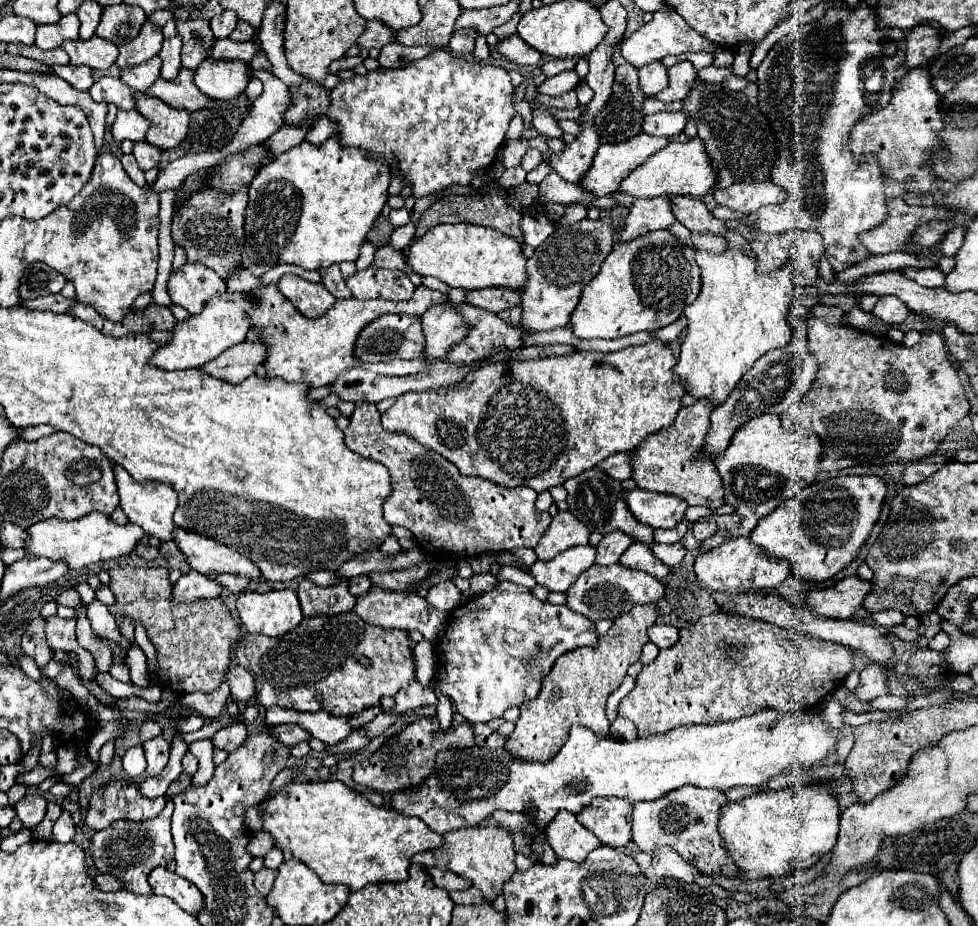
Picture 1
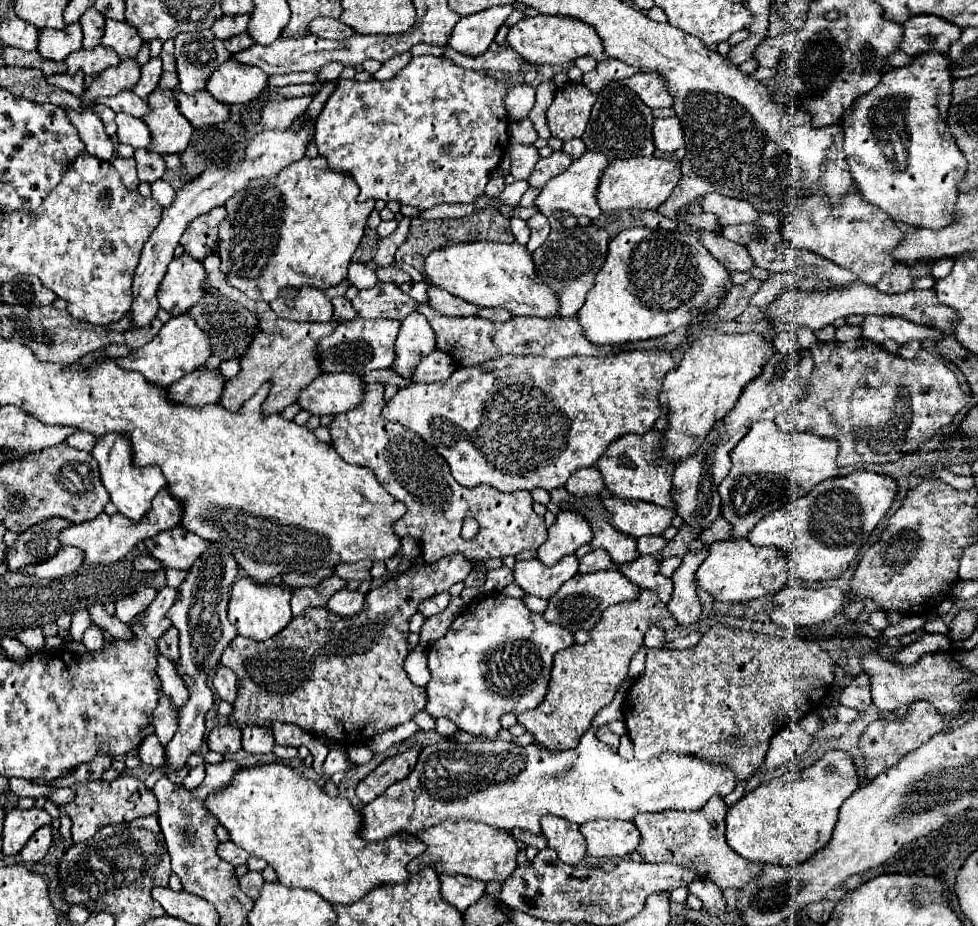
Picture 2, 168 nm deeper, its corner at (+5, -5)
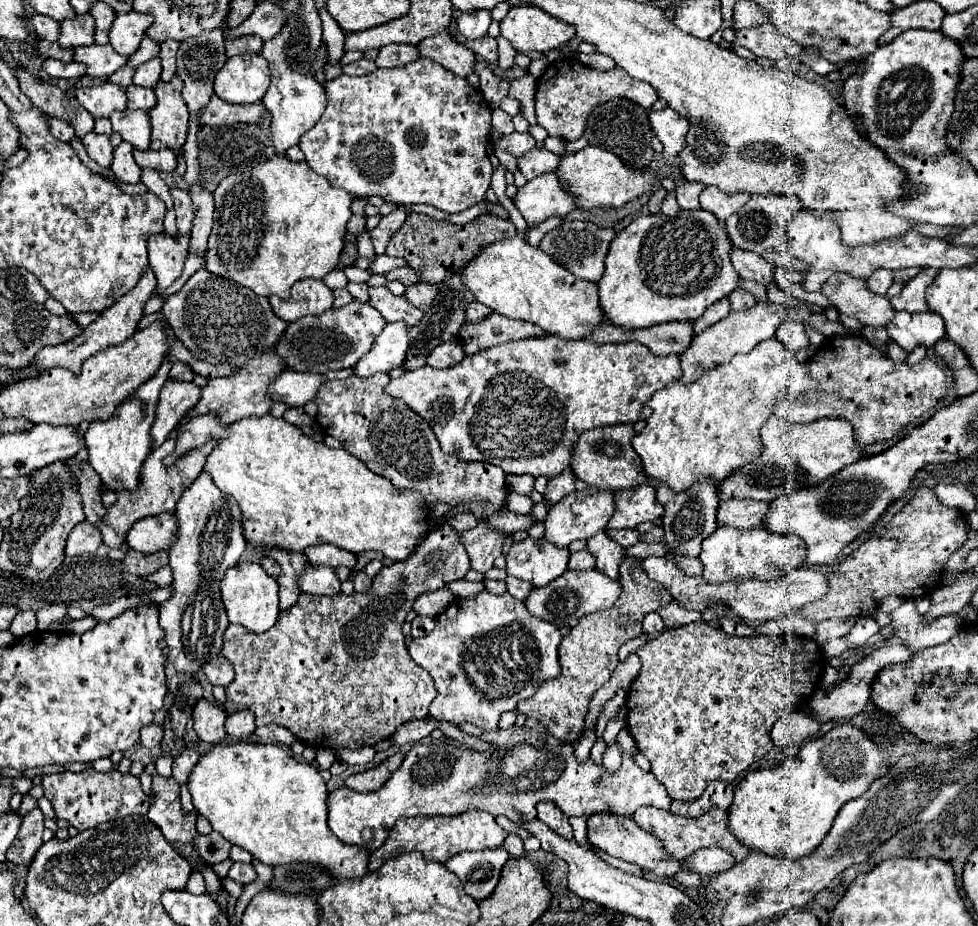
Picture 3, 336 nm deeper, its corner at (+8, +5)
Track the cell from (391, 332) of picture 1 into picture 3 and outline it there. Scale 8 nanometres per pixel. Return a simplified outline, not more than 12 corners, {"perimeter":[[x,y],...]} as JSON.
{"perimeter":[[367,302],[291,322],[287,368],[353,368],[385,318]]}

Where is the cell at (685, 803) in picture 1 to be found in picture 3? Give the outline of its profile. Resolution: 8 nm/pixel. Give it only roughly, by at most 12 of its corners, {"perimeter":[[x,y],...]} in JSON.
{"perimeter":[[641,806],[633,820],[663,842],[667,856],[709,846],[725,848],[735,864],[749,848],[727,828],[727,812],[699,818]]}

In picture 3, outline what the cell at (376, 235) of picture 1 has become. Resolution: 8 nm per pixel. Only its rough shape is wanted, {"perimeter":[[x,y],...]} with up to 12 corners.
{"perimeter":[[345,236],[337,268],[351,266],[357,258],[357,236]]}

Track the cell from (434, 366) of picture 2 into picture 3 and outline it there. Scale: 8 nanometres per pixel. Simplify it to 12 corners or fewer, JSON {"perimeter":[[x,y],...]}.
{"perimeter":[[457,340],[439,344],[427,364],[449,368],[465,358]]}

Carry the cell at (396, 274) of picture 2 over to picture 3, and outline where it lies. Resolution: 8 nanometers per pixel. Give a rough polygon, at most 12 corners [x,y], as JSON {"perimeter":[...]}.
{"perimeter":[[409,266],[387,272],[389,280],[405,286],[419,282],[419,276]]}

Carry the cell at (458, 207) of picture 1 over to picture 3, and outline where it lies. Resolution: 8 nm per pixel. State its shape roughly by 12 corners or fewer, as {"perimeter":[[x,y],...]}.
{"perimeter":[[411,212],[385,254],[439,284],[473,254],[511,238],[511,220],[451,224]]}

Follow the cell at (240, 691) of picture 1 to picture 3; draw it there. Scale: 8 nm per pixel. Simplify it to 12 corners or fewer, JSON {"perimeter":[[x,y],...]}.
{"perimeter":[[223,656],[203,666],[213,686],[229,686],[235,678],[233,666]]}

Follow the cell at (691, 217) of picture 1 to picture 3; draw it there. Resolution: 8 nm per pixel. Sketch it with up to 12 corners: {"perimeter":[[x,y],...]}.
{"perimeter":[[731,248],[741,278],[773,282],[773,264],[753,252]]}

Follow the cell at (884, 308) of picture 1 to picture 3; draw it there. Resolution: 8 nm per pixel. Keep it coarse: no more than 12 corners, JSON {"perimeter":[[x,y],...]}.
{"perimeter":[[895,312],[887,334],[905,350],[945,336],[935,312]]}

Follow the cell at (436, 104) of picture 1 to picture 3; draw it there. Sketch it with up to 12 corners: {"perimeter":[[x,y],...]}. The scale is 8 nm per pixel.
{"perimeter":[[421,56],[341,74],[299,148],[335,188],[483,200],[491,106]]}

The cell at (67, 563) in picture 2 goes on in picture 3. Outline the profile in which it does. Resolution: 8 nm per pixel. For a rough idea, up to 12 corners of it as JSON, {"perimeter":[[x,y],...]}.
{"perimeter":[[89,522],[77,524],[65,546],[67,556],[95,552],[101,532]]}

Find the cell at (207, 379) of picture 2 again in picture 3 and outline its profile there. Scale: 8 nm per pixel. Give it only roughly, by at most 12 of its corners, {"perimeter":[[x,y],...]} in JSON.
{"perimeter":[[169,378],[151,428],[161,446],[201,398],[193,382]]}

